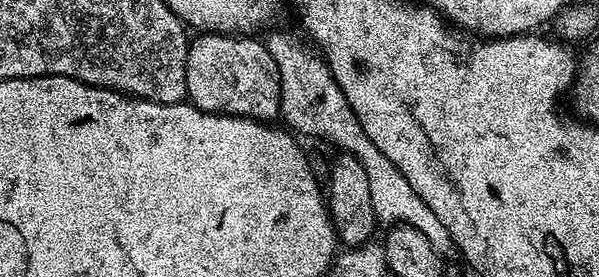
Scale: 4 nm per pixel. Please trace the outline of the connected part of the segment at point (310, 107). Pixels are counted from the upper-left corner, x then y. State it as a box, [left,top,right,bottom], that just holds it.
[266,33,453,255]

